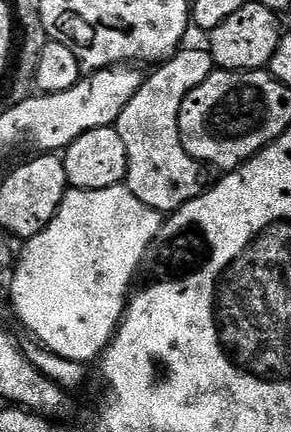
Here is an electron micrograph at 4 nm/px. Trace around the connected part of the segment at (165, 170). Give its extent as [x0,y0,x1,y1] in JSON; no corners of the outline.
[113,48,217,215]

